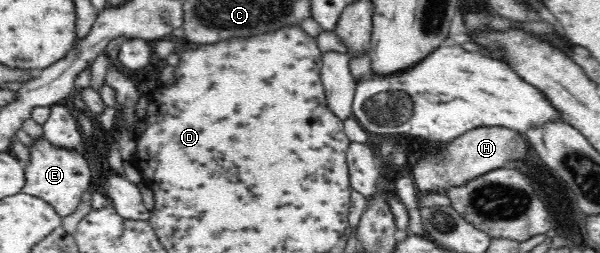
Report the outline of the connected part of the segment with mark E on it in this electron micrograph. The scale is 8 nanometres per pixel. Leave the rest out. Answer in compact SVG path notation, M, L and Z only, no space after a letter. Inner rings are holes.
M45 137L35 141L37 143L29 148L31 161L25 164L27 181L23 193L44 200L60 218L66 218L76 212L77 206L86 197L92 178L90 168L80 152L56 148Z

